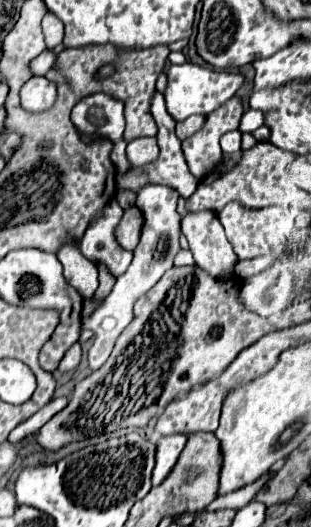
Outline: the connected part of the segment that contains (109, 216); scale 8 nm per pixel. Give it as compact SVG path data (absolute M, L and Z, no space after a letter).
M116 200L108 202L104 214L98 218L98 222L88 226L80 242L80 252L94 264L96 260L104 262L114 276L124 274L132 262L132 250L124 250L116 240L116 228L122 214L124 210Z

